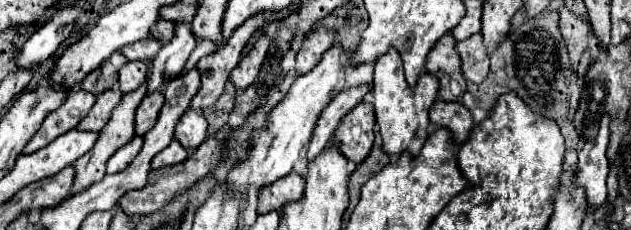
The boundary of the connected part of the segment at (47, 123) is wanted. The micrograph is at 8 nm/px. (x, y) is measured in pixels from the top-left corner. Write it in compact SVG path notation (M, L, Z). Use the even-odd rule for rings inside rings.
M72 87L72 91L68 91L68 95L66 95L66 101L56 111L46 115L46 119L42 121L36 135L26 143L24 153L38 151L44 145L48 145L50 141L54 141L58 135L64 135L70 129L74 129L76 123L90 111L94 101L96 101L96 97L92 93L88 93L80 87Z

